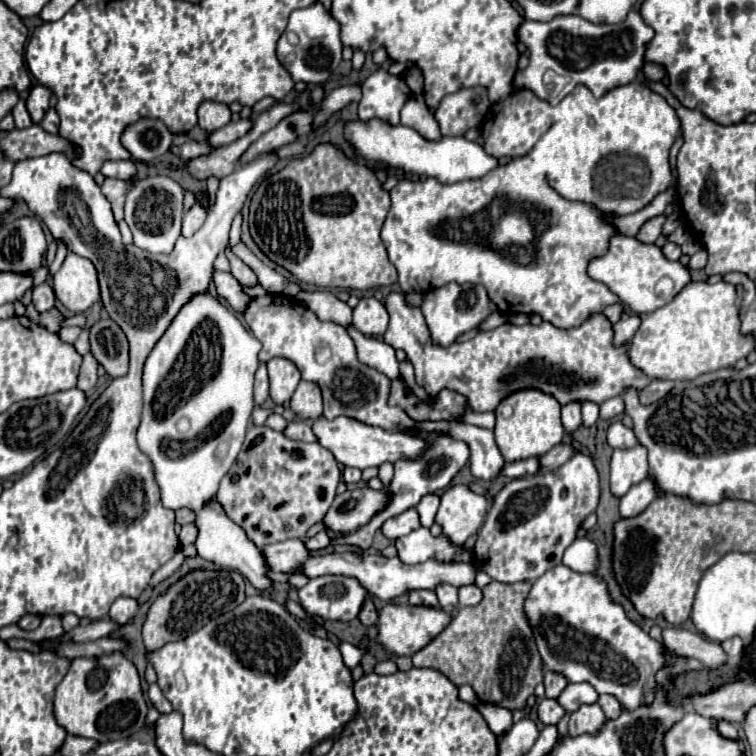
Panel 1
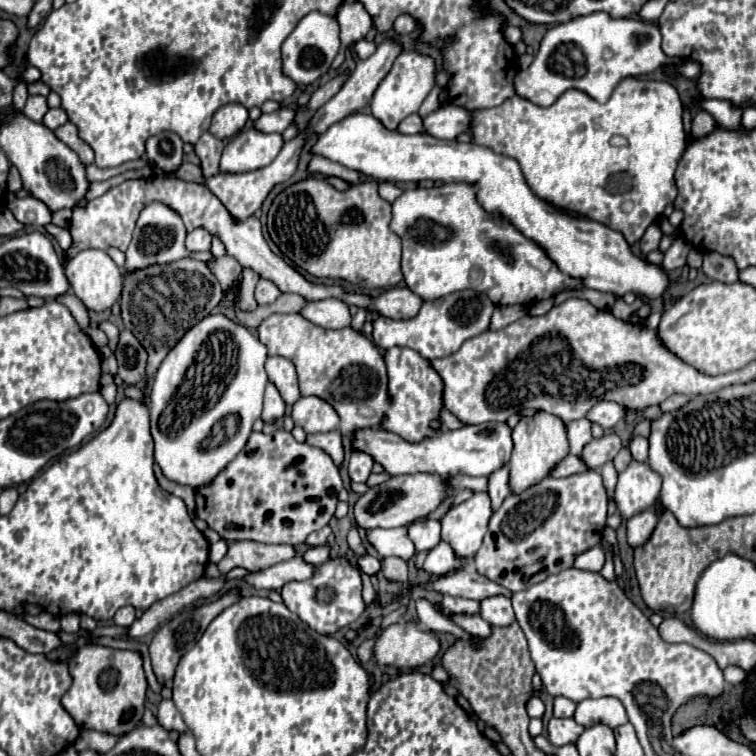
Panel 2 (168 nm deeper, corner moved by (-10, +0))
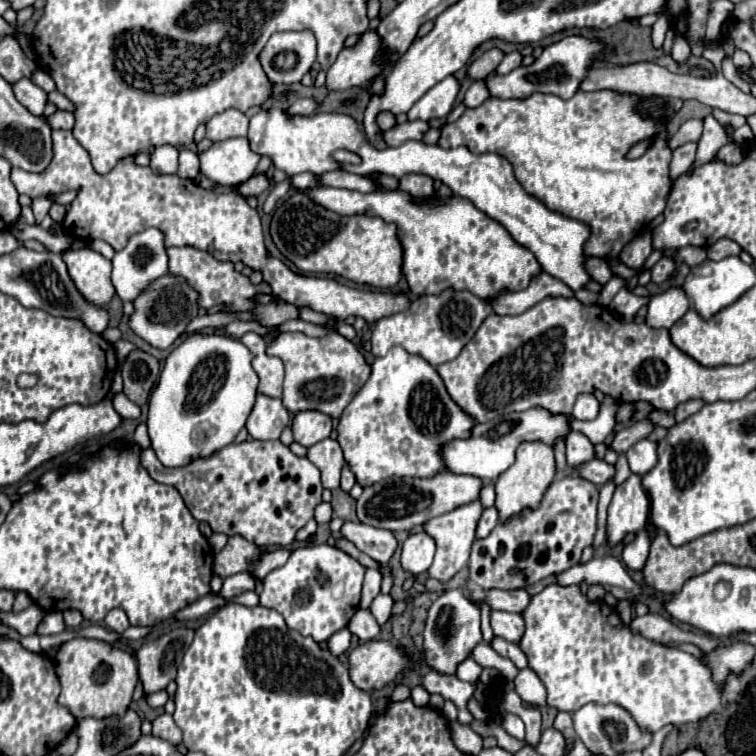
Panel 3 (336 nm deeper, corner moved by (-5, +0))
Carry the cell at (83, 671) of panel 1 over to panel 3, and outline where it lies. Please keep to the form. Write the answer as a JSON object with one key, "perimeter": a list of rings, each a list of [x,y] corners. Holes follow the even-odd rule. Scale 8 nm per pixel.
{"perimeter":[[[74,637],[60,645],[54,655],[56,675],[62,685],[62,693],[58,703],[66,707],[76,719],[82,717],[110,717],[110,715],[124,715],[132,701],[134,687],[138,683],[136,659],[128,651],[116,649],[106,641]]]}

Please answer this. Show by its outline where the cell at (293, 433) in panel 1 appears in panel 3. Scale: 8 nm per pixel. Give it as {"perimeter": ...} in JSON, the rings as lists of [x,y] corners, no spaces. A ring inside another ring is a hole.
{"perimeter":[[[324,439],[308,449],[308,459],[320,469],[322,487],[336,489],[340,485],[340,471],[344,467],[342,449],[334,439]]]}

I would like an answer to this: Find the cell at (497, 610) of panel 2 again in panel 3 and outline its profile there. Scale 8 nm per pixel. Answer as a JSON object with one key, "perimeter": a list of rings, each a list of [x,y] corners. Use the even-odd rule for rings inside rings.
{"perimeter":[[[492,611],[490,621],[492,621],[492,629],[496,637],[502,637],[512,643],[520,643],[522,631],[524,631],[524,623],[520,615],[506,613],[506,611]]]}

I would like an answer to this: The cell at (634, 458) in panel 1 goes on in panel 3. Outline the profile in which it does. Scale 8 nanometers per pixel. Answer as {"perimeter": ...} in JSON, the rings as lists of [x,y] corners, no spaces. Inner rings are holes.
{"perimeter":[[[630,475],[622,485],[616,487],[614,497],[608,505],[606,521],[606,547],[612,549],[624,541],[632,531],[644,529],[650,513],[648,495],[638,475]]]}

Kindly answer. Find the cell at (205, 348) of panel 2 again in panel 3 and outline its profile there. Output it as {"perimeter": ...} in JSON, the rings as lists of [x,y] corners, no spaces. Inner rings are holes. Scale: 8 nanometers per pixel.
{"perimeter":[[[192,333],[176,347],[160,373],[148,403],[148,435],[152,449],[164,467],[182,467],[192,459],[208,457],[230,445],[244,427],[254,401],[258,375],[250,361],[252,353],[228,335]]]}

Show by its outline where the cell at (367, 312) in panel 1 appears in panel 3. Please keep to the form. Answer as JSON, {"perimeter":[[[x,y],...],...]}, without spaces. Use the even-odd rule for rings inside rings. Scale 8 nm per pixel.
{"perimeter":[[[446,289],[440,295],[424,295],[410,303],[406,311],[382,317],[374,323],[372,329],[372,355],[382,357],[394,345],[404,347],[408,353],[424,357],[430,365],[438,367],[446,361],[458,357],[462,347],[474,337],[482,321],[492,313],[492,305],[484,299],[478,299],[470,291]]]}

